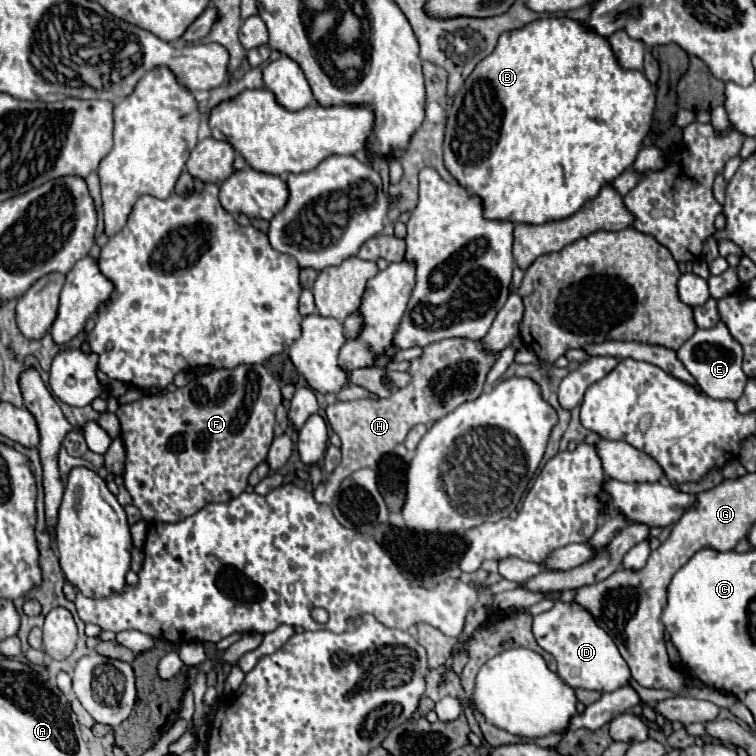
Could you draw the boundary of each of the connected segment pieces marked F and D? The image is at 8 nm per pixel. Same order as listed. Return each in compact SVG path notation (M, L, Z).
M263 364L237 366L231 370L213 370L191 380L187 386L161 396L143 396L117 410L121 422L121 440L127 450L125 488L139 508L145 522L181 522L193 516L209 502L227 502L247 488L247 478L257 464L267 458L275 408L281 404L279 382Z
M555 600L555 606L549 612L533 618L533 634L539 646L555 656L559 676L573 688L613 692L625 686L631 678L629 668L621 658L615 642L605 630L595 624L593 616L579 604Z

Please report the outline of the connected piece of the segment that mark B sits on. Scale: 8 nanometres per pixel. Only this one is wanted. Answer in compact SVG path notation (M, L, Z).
M541 18L535 22L525 24L523 28L503 32L495 50L483 58L475 70L465 80L463 88L455 94L455 100L449 108L449 118L445 126L445 168L455 176L455 180L469 188L473 194L483 198L485 216L491 220L511 220L511 222L525 222L525 224L545 224L553 220L563 220L575 214L587 200L595 198L599 190L609 182L613 182L623 170L631 168L637 152L641 150L641 142L651 128L655 110L655 90L649 84L647 76L639 70L625 70L619 66L611 44L605 36L591 32L583 22L571 18Z

